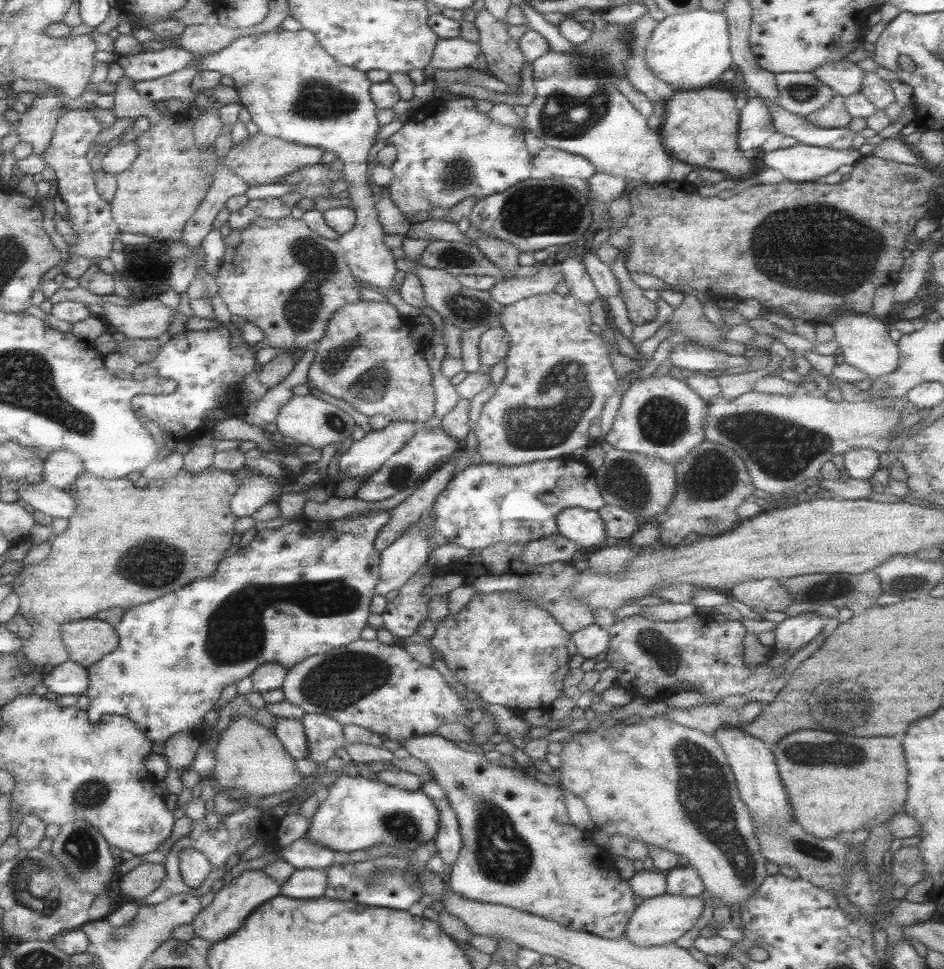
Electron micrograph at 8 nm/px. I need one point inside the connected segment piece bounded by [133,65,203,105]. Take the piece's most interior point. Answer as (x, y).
(176, 85)

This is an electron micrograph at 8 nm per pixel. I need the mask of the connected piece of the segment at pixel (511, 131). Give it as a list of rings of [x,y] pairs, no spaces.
[[[444,97],[424,106],[423,111],[426,120],[407,121],[401,130],[385,140],[387,146],[392,145],[396,148],[396,160],[390,168],[392,180],[386,188],[406,223],[419,222],[413,217],[416,212],[424,210],[429,214],[434,208],[454,208],[468,198],[479,201],[530,179],[530,171],[533,169],[531,154],[525,146],[525,132],[520,128],[499,124],[487,114],[481,114],[476,110],[474,100],[470,98],[447,100]]]

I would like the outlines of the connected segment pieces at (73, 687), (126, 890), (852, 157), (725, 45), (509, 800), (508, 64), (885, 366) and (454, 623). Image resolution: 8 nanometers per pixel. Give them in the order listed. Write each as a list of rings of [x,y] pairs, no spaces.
[[[68,660],[54,667],[51,673],[43,675],[48,690],[62,696],[80,696],[89,690],[89,672],[86,667]]]
[[[142,863],[118,879],[118,891],[130,898],[142,900],[160,886],[165,876],[164,866]]]
[[[797,143],[761,154],[761,160],[766,168],[778,170],[787,181],[815,182],[837,172],[841,166],[854,166],[863,155],[855,149],[830,150]]]
[[[700,9],[658,21],[645,48],[645,61],[651,73],[674,91],[714,86],[723,72],[733,68],[725,15]]]
[[[438,734],[407,738],[401,745],[430,769],[456,813],[463,847],[458,861],[452,866],[448,882],[456,894],[478,902],[529,912],[572,930],[602,938],[623,936],[637,907],[629,879],[617,873],[613,856],[595,845],[589,832],[568,823],[564,794],[559,787],[541,783],[522,771],[491,763],[485,753],[463,750],[455,742]]]
[[[484,9],[477,12],[473,23],[479,30],[477,43],[486,58],[488,74],[507,84],[510,94],[518,94],[521,70],[526,60],[518,42],[510,36],[508,24]]]
[[[843,312],[829,322],[839,346],[839,359],[843,360],[849,368],[863,372],[868,382],[895,372],[899,366],[899,345],[890,337],[890,326],[885,319]]]
[[[510,591],[480,594],[460,613],[449,614],[435,625],[434,636],[429,639],[431,645],[440,652],[442,661],[457,680],[484,703],[507,706],[523,713],[551,706],[551,702],[562,694],[562,680],[570,670],[571,657],[566,645],[571,634],[560,627],[546,610],[536,604],[530,605],[522,596]]]

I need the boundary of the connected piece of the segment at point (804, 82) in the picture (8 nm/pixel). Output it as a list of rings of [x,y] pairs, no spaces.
[[[781,72],[775,74],[775,79],[779,106],[796,116],[820,111],[836,95],[811,72]]]

